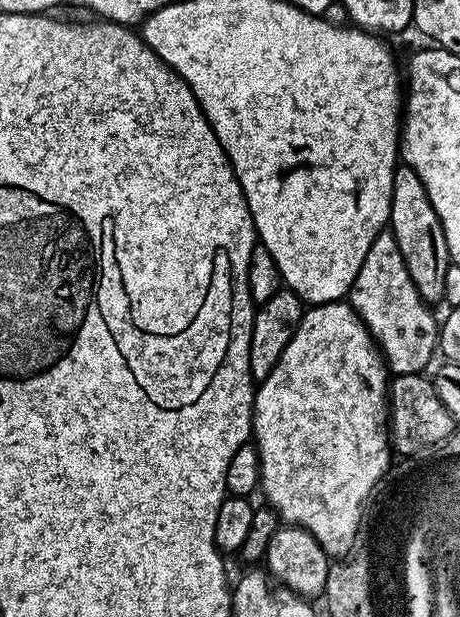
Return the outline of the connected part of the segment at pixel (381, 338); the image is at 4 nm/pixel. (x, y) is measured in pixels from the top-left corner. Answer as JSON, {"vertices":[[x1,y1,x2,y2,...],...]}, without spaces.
{"vertices":[[381,232,370,244,370,252,366,252,366,260,362,260,350,291,350,305,372,333,393,375,427,371,432,353,435,355,438,350,438,318,436,322,433,307,424,301,414,280,410,280,402,248,398,248,398,240,391,232]]}

